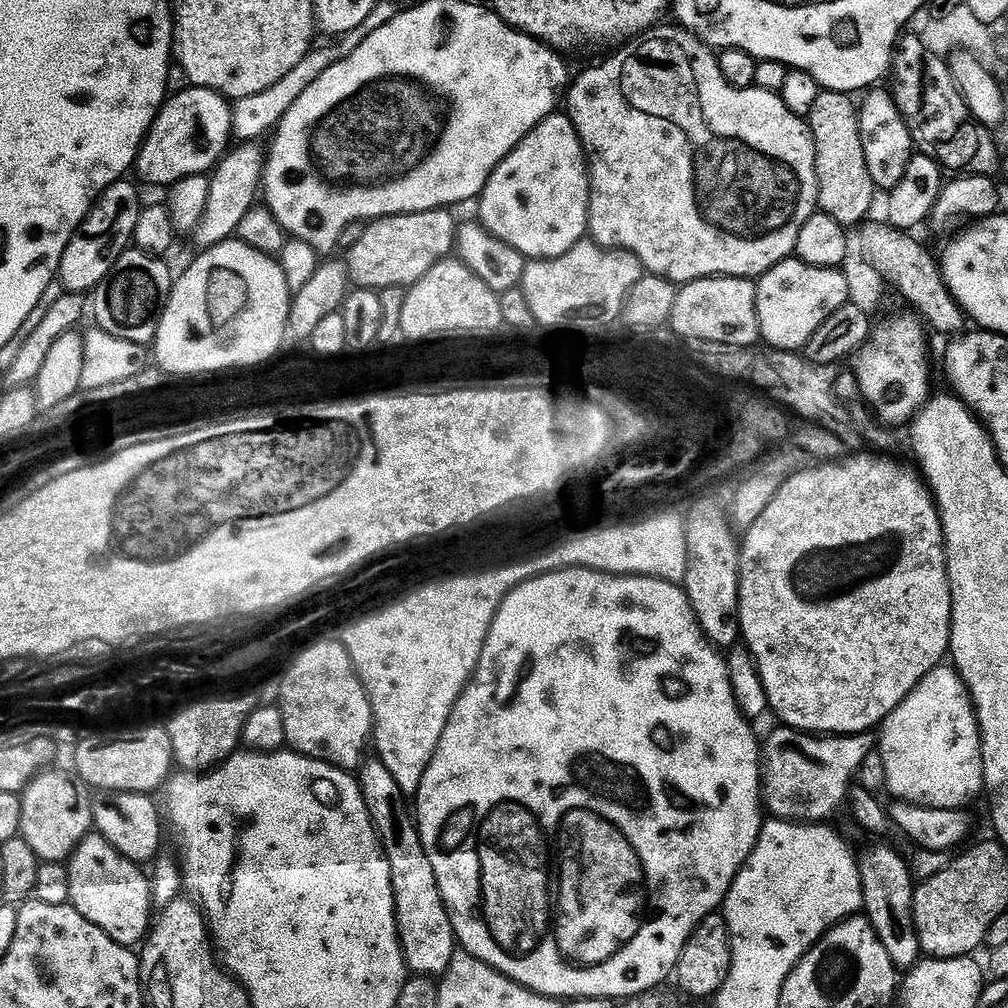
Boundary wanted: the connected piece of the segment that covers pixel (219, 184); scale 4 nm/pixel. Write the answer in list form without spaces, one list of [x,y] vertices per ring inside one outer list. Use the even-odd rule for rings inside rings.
[[[246,142],[239,145],[240,148],[236,150],[234,148],[228,155],[225,155],[213,171],[206,213],[202,218],[202,223],[192,235],[192,241],[198,246],[197,249],[207,250],[216,244],[221,244],[227,239],[231,239],[236,233],[238,222],[245,217],[245,214],[248,213],[251,208],[255,207],[257,201],[255,198],[256,196],[257,198],[259,197],[264,171],[268,163],[267,151],[258,145],[260,144],[256,142]]]

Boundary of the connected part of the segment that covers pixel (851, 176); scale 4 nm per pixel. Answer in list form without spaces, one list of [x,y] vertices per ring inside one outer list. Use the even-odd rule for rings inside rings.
[[[822,90],[810,110],[806,123],[816,143],[816,177],[818,208],[845,226],[855,226],[867,219],[878,189],[870,178],[866,154],[862,150],[860,117],[853,97],[843,92]]]

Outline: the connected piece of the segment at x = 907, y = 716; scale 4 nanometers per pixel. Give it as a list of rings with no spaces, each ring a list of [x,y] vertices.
[[[941,666],[933,670],[930,674],[926,674],[926,678],[922,678],[918,682],[916,689],[882,721],[878,728],[879,732],[878,755],[884,763],[884,769],[886,770],[886,788],[887,791],[890,790],[894,795],[900,796],[896,798],[899,798],[901,801],[911,802],[925,808],[951,808],[953,810],[960,810],[965,807],[964,803],[971,796],[976,796],[979,792],[982,792],[984,788],[984,758],[980,755],[980,721],[976,719],[976,709],[968,691],[968,685],[962,679],[960,673],[956,671],[955,667]]]

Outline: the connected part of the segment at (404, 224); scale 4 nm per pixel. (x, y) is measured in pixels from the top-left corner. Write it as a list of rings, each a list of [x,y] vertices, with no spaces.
[[[432,209],[426,212],[383,216],[379,220],[371,221],[364,229],[364,236],[347,249],[348,256],[344,258],[344,265],[349,283],[355,289],[375,292],[379,292],[383,288],[412,287],[436,263],[439,263],[441,258],[447,257],[453,251],[458,224],[457,221],[454,222],[450,213],[451,211],[447,209]]]

